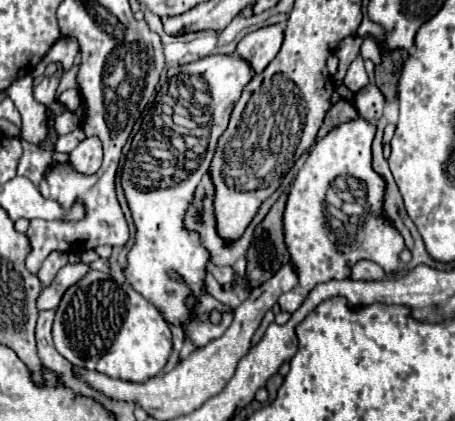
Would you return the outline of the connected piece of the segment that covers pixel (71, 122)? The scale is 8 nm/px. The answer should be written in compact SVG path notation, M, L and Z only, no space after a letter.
M70 110L54 118L54 128L56 128L58 136L64 136L64 134L68 134L68 132L76 130L78 126L80 126L80 124L78 124L78 118L76 118Z

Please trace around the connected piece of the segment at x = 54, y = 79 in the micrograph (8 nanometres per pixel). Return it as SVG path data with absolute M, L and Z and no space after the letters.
M58 70L56 74L52 76L44 76L44 80L34 88L34 98L36 102L48 106L52 104L52 100L56 98L56 88L60 84L60 78L62 78L62 70Z

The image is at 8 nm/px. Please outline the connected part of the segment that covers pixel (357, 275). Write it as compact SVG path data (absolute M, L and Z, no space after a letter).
M360 260L360 264L356 264L356 268L352 268L354 280L382 280L384 276L386 276L384 270L370 260Z

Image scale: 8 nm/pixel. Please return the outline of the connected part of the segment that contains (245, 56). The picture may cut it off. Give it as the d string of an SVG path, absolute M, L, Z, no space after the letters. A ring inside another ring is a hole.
M278 24L260 28L256 32L246 34L238 42L236 54L242 60L246 60L254 72L262 72L278 54L278 50L282 46L282 38L284 38L284 32Z

